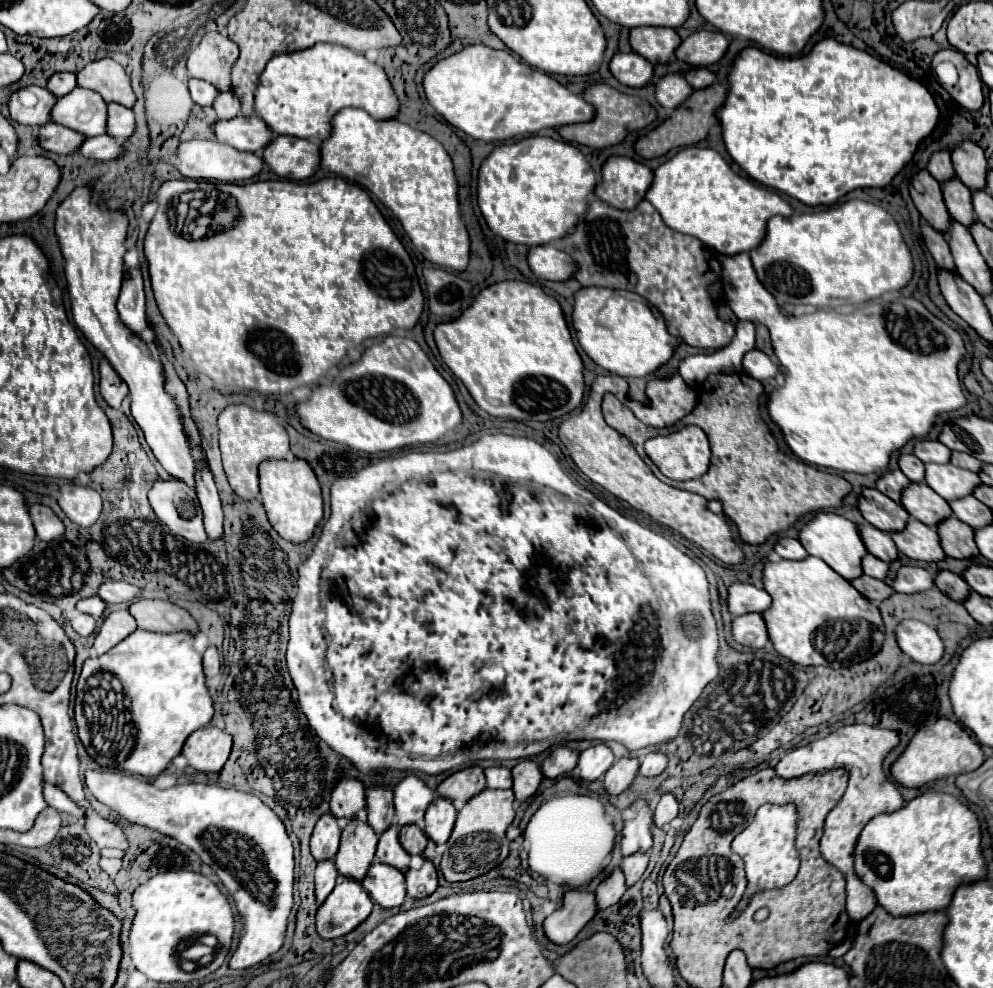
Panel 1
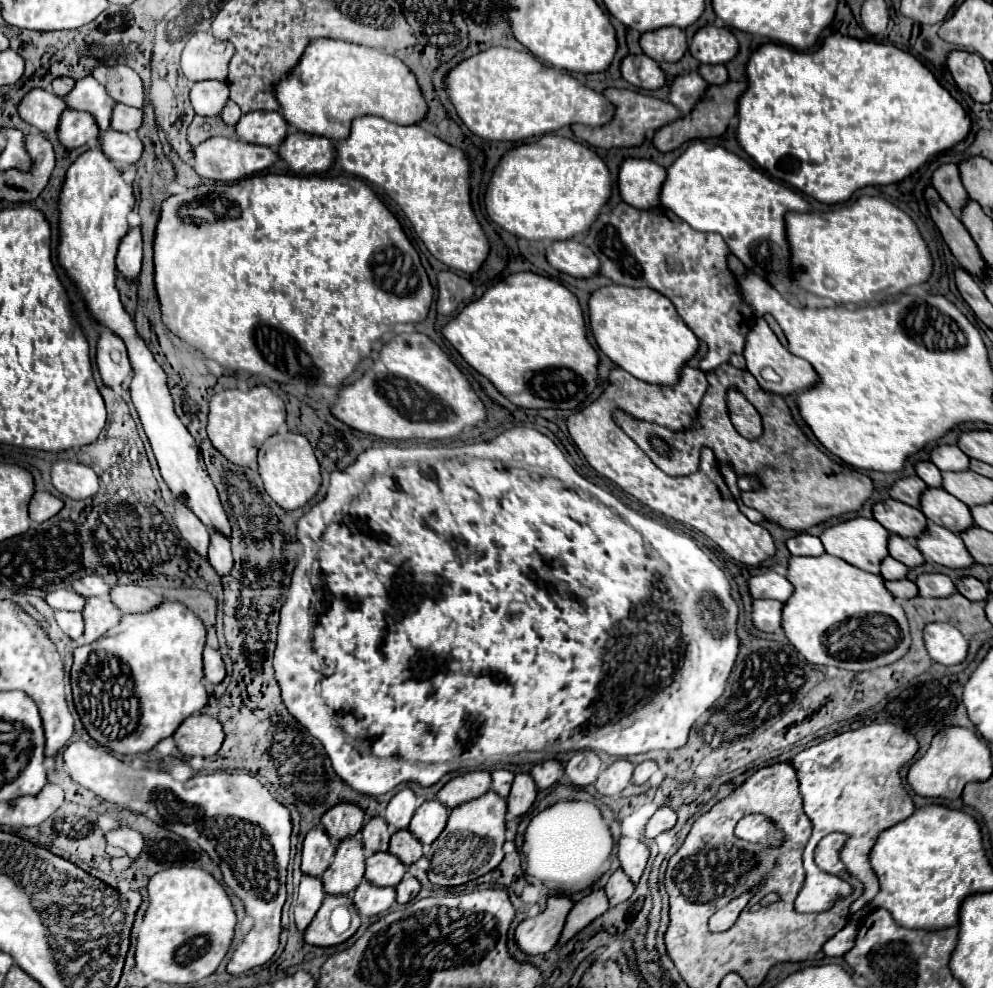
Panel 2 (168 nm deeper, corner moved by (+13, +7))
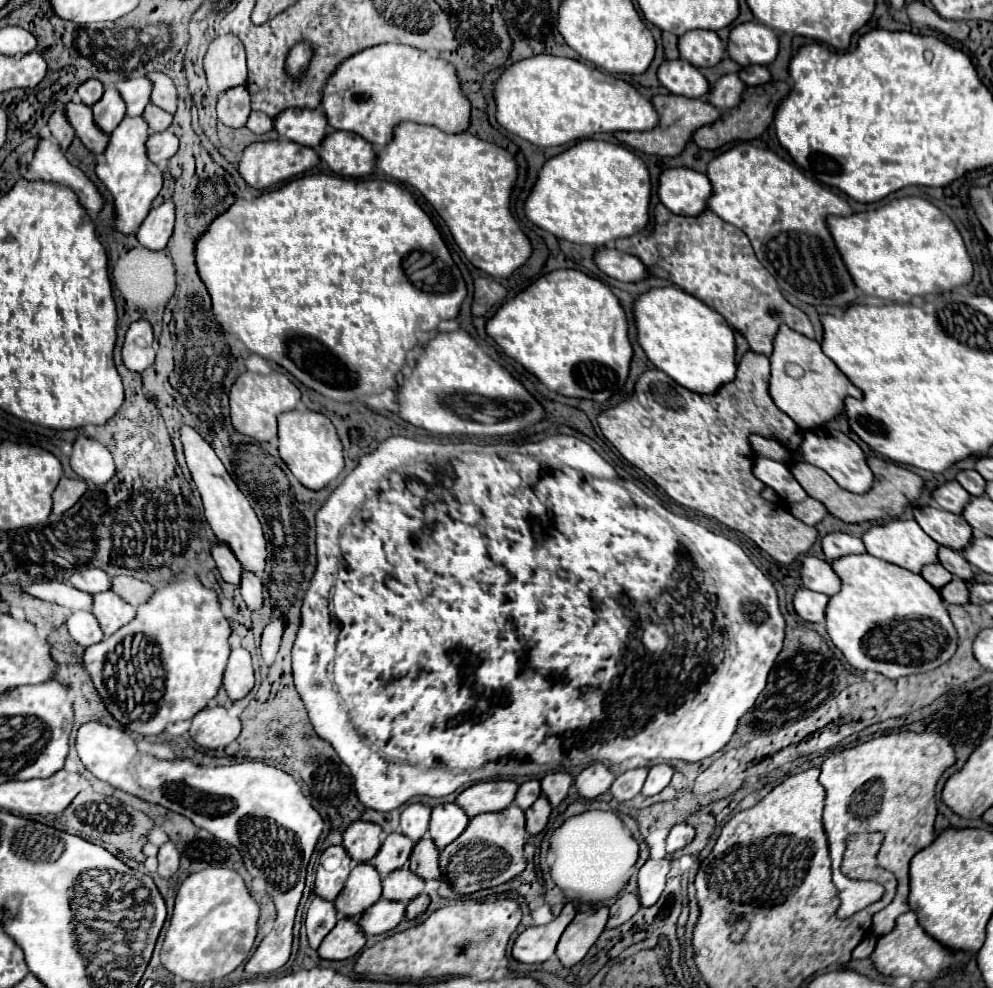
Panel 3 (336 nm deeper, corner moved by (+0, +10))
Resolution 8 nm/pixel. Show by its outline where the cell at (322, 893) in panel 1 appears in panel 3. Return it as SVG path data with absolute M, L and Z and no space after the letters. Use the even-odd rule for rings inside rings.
M315 898L307 910L305 918L305 928L307 928L307 938L311 948L319 948L323 938L329 934L331 928L337 924L337 910L333 902L327 902L323 898Z

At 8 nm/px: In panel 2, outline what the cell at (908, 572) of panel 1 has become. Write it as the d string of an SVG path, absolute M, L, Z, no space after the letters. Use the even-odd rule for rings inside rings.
M920 573L914 583L922 597L948 597L950 593L956 593L954 581L940 573Z

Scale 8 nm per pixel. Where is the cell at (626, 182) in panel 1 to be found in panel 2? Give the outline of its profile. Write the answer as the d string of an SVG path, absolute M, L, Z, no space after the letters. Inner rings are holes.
M628 157L618 169L618 193L632 207L648 209L658 205L658 193L666 169L648 159Z

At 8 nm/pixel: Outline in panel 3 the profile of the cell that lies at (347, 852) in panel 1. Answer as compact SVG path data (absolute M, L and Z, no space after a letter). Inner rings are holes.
M359 864L353 868L353 872L349 874L345 888L341 890L341 894L335 900L335 910L345 916L345 918L359 918L367 908L371 908L377 900L381 898L381 878L377 874L377 870L371 864Z

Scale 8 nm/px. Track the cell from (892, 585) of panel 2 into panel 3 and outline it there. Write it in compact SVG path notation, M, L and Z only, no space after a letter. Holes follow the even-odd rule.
M955 578L947 586L943 586L939 592L949 604L969 604L969 584L961 578Z

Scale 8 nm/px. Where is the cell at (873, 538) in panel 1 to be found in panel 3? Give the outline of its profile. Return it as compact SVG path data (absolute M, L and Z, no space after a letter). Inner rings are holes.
M943 546L939 550L939 560L955 578L961 578L961 580L973 580L975 578L975 568L957 550Z

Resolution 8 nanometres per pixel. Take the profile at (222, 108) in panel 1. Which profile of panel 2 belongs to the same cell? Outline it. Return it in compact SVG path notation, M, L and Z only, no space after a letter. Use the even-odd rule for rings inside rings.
M226 101L224 109L222 109L222 113L220 113L222 121L228 123L228 125L236 125L236 121L240 119L240 115L242 115L242 111L238 109L238 105L236 105L234 101Z

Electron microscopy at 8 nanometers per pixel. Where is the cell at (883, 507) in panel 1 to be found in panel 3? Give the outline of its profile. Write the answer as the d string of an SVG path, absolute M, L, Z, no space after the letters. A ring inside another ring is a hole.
M927 506L927 508L915 508L915 518L919 526L941 546L963 550L971 544L973 528L965 522L963 516Z

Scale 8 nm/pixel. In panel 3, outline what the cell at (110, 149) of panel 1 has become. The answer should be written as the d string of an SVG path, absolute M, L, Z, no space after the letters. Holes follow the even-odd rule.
M167 130L151 134L147 140L147 156L155 164L169 160L171 156L177 154L177 150L179 150L179 138Z

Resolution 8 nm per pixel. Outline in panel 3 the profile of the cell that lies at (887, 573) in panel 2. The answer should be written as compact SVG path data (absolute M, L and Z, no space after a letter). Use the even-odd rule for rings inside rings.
M931 564L931 566L925 566L923 568L923 578L933 584L935 588L943 588L947 582L953 580L953 574L949 570L945 570L941 564Z

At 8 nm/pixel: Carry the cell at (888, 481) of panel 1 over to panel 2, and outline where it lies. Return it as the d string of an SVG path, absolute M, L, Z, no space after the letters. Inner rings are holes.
M902 477L898 481L892 483L890 487L890 497L896 499L896 501L902 501L906 505L912 505L912 507L918 507L918 499L920 499L920 493L926 489L926 483L920 481L918 477Z

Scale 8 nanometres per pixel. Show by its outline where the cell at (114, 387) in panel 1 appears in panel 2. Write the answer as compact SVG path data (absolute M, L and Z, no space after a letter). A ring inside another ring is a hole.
M108 331L100 333L100 339L96 343L96 365L102 377L102 383L110 389L120 387L122 381L130 377L132 369L126 357L126 347L120 337Z

